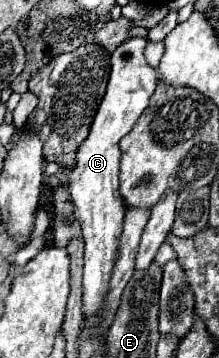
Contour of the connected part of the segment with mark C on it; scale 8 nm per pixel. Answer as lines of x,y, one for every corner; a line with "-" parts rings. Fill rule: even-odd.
129,38
111,54
111,74
103,102
95,114
89,136
77,152
77,166
69,174
69,192
75,204
75,216
81,220
85,240
85,270
83,270
83,312
97,322
101,302
107,292
107,284
113,270
113,258
117,254
117,238
121,236
121,224
125,216
125,202
119,194
119,140
131,130
143,110
149,106
149,98
157,86
157,72
143,56
147,40

